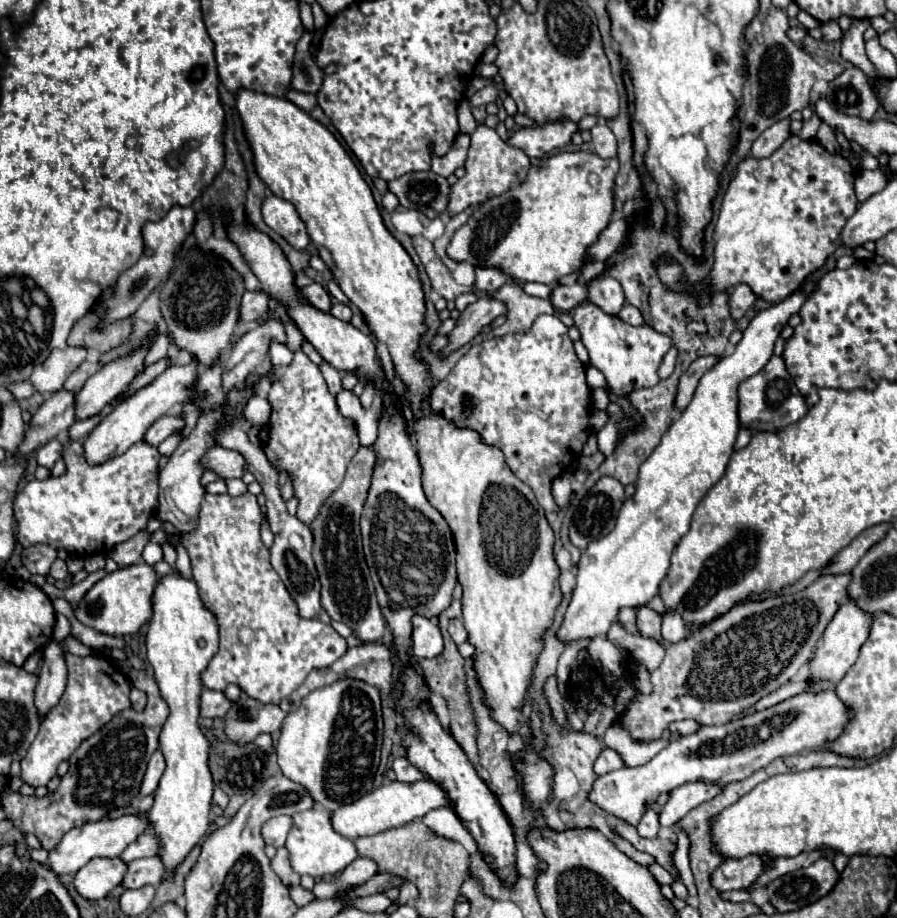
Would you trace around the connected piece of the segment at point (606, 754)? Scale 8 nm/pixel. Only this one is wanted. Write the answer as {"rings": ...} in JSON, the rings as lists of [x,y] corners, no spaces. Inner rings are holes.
{"rings":[[[603,748],[601,756],[595,760],[595,772],[599,776],[613,772],[617,768],[623,768],[623,766],[625,766],[625,762],[621,760],[621,756],[617,756],[617,752],[613,752],[613,748]]]}

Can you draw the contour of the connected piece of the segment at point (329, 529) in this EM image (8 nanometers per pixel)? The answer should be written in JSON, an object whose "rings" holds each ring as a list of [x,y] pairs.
{"rings":[[[361,446],[347,466],[343,484],[335,494],[331,494],[331,498],[327,498],[321,514],[311,522],[311,532],[315,540],[313,560],[321,580],[321,604],[331,616],[331,620],[339,620],[349,628],[353,628],[353,632],[363,642],[379,640],[385,630],[385,622],[375,598],[375,588],[369,576],[369,568],[363,558],[361,532],[359,532],[359,518],[363,512],[367,490],[371,486],[373,466],[375,466],[375,454],[371,452],[371,448]]]}

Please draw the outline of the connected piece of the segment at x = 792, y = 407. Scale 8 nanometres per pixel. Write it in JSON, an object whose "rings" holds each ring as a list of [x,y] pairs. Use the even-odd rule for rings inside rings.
{"rings":[[[773,356],[759,374],[747,378],[739,386],[739,420],[747,428],[779,430],[783,426],[801,420],[805,414],[807,414],[805,398],[801,396],[801,392],[797,392],[797,386],[793,384],[793,378],[789,376],[781,356]]]}

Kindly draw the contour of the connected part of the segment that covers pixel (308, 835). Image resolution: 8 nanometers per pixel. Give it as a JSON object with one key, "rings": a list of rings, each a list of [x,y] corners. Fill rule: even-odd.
{"rings":[[[311,808],[305,812],[293,814],[293,828],[289,832],[285,848],[291,852],[291,866],[297,874],[309,874],[313,878],[317,876],[333,876],[339,874],[345,866],[349,866],[357,856],[357,848],[353,840],[341,836],[339,832],[333,832],[333,824],[329,820],[331,812],[323,808]]]}

